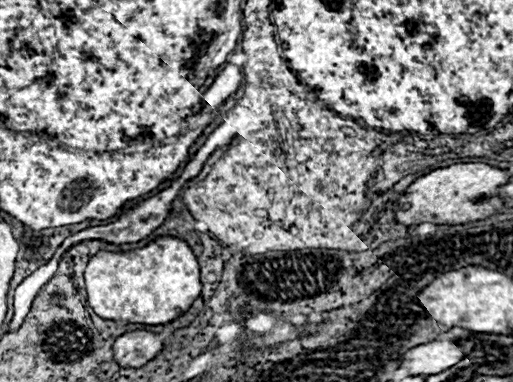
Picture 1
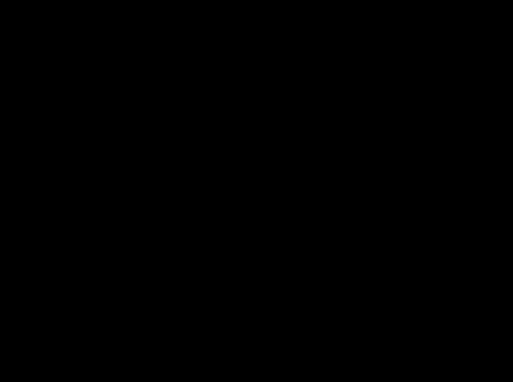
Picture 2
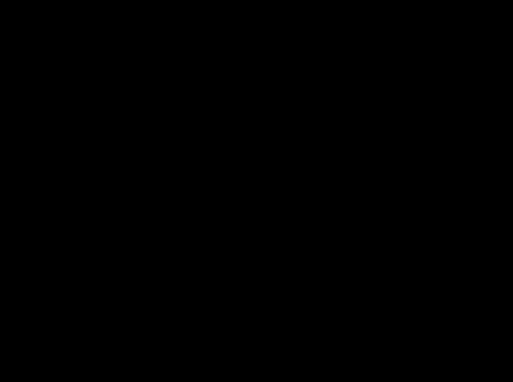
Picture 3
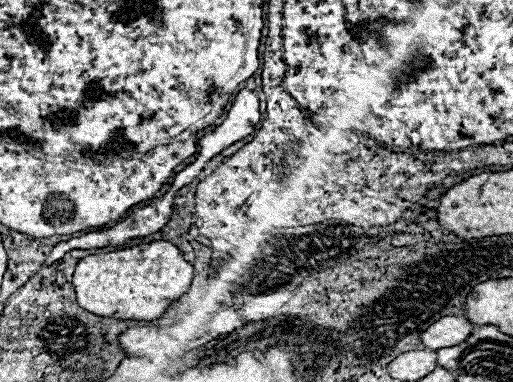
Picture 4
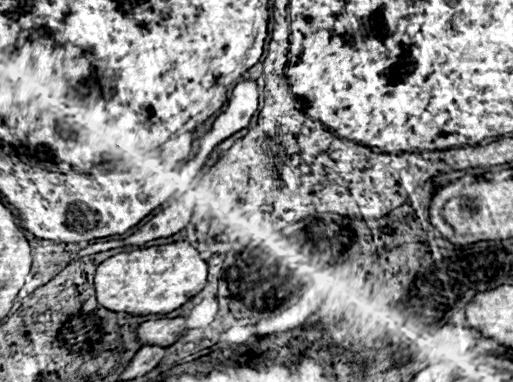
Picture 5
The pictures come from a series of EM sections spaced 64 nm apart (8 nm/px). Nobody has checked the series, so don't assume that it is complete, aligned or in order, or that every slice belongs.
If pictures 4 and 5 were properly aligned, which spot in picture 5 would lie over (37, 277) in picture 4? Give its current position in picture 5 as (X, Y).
(57, 276)

